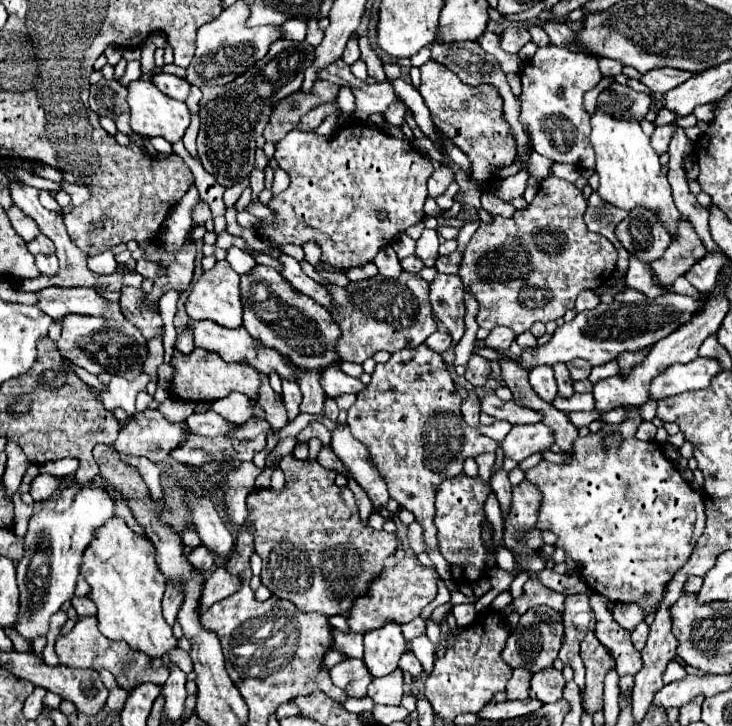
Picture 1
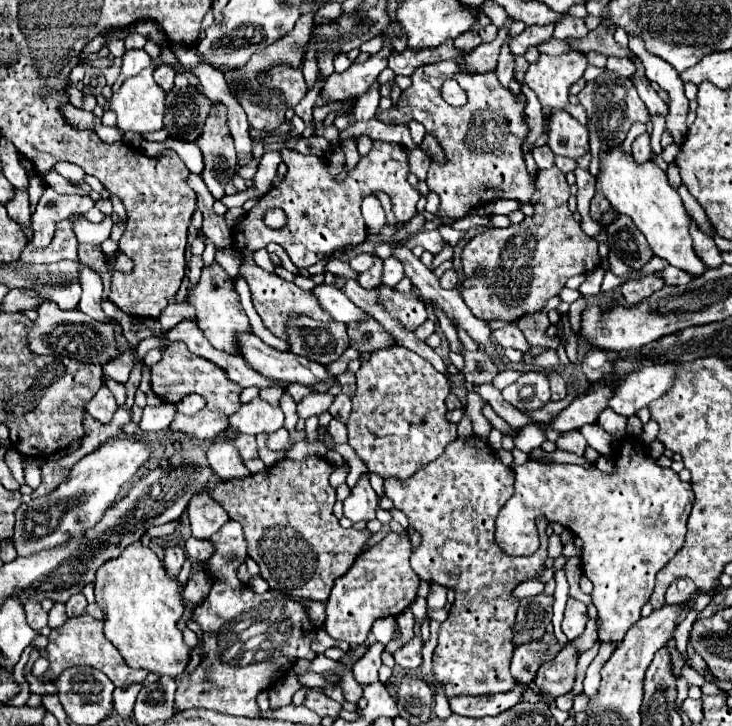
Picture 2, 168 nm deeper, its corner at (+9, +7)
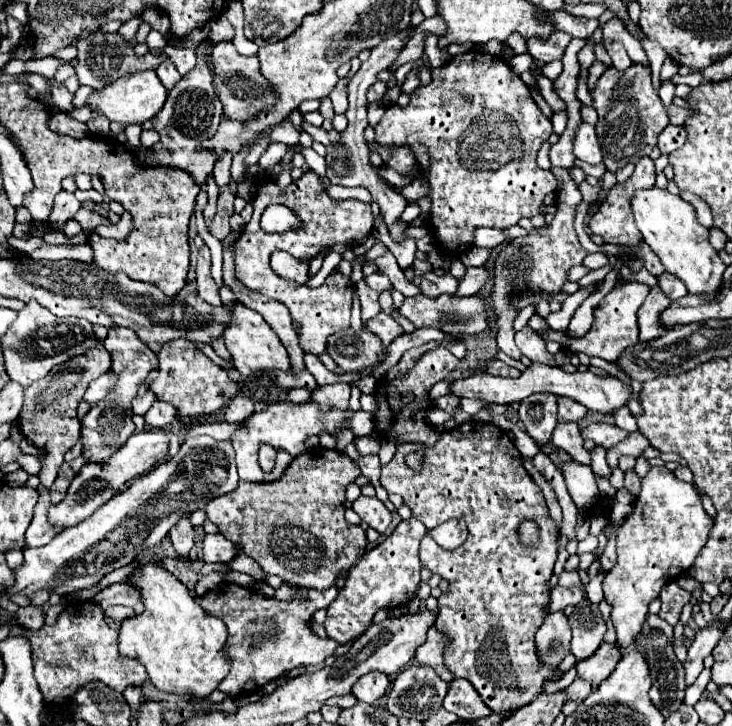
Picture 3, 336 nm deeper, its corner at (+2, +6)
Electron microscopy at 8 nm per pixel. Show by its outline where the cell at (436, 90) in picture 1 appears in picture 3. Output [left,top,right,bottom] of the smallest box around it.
[375,49,557,257]

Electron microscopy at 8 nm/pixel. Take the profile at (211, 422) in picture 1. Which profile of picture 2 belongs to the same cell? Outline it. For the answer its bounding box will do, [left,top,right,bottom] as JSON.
[230,398,284,434]

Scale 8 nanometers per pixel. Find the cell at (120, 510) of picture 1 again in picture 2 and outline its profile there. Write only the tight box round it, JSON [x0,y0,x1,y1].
[143,521,178,539]

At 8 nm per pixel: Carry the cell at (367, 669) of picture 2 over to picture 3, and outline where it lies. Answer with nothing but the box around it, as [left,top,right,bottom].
[353,671,389,703]

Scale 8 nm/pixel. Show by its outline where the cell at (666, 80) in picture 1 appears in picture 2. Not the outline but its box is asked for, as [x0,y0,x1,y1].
[606,56,636,78]

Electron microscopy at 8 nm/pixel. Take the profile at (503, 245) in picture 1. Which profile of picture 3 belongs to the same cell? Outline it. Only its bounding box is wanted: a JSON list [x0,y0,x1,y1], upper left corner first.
[489,167,587,359]

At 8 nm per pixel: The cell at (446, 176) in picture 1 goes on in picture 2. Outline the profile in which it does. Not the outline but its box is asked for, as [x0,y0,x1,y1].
[408,148,430,180]

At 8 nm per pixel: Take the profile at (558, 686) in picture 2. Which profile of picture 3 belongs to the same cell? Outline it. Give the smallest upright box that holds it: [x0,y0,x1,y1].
[575,643,621,687]

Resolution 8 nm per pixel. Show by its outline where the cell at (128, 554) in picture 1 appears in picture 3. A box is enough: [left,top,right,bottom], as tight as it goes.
[119,561,229,699]

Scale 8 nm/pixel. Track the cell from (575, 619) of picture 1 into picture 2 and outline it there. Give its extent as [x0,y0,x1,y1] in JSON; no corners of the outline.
[562,598,588,640]

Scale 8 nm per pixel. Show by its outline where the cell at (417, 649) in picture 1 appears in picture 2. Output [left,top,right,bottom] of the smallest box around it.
[410,596,426,622]

